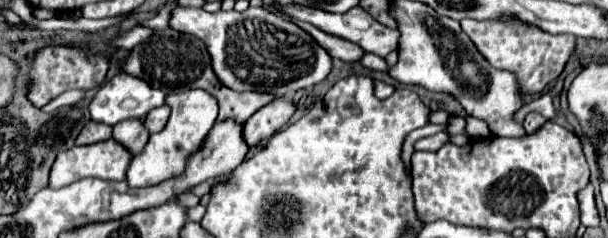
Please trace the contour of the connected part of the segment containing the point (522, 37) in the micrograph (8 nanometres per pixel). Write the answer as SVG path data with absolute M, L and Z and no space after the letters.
M463 19L461 21L463 31L471 37L479 53L495 67L501 71L509 71L517 77L517 85L521 93L533 95L541 93L545 85L555 81L565 63L571 57L571 51L575 49L575 37L573 35L551 35L547 31L541 31L535 25L523 23L519 19L487 19L487 21L477 21L477 19Z

